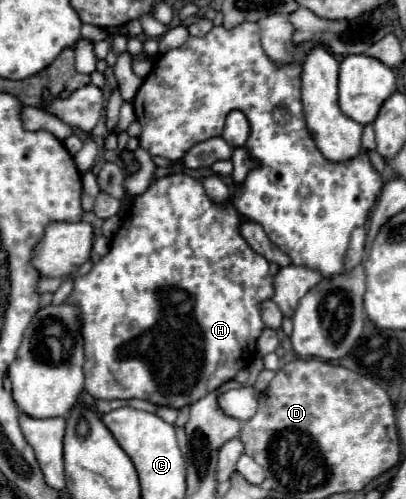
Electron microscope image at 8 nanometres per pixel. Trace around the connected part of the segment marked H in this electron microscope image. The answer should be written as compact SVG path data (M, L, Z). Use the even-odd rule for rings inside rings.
M174 173L156 179L142 195L134 197L128 215L122 219L122 227L112 239L112 247L108 255L104 255L88 275L74 279L74 291L68 299L70 303L76 303L82 311L82 335L84 335L84 349L86 349L86 363L84 363L86 391L94 399L112 401L112 399L128 399L128 393L144 393L146 399L156 405L168 405L180 409L208 395L222 383L234 379L234 375L240 369L250 365L252 355L256 351L256 339L264 329L260 317L260 305L274 295L274 279L268 271L270 269L268 261L256 251L252 251L252 247L248 247L246 239L240 235L240 223L242 223L240 215L232 203L214 203L208 197L202 181L184 173Z

